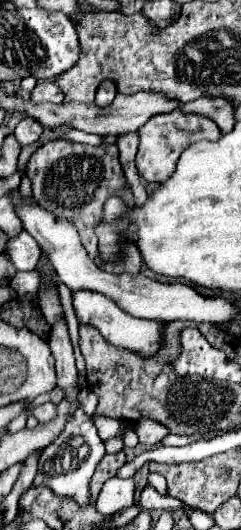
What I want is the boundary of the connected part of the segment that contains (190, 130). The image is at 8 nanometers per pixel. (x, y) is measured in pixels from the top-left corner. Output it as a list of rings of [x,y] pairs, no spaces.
[[[173,110],[169,114],[153,116],[143,128],[139,128],[139,152],[137,152],[137,172],[147,184],[163,184],[175,172],[177,160],[185,148],[199,140],[219,140],[221,132],[205,116],[183,116],[183,112]]]

